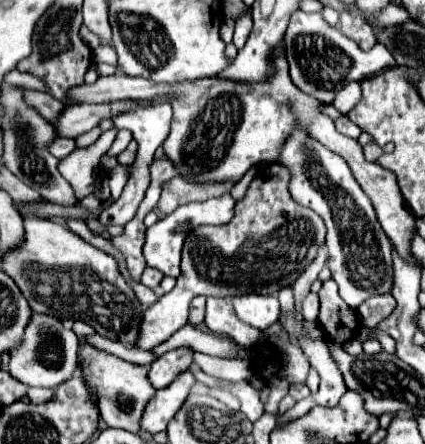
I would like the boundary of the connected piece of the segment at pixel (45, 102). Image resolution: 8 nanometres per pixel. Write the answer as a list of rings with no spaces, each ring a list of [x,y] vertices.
[[[24,90],[24,102],[46,120],[54,120],[54,116],[58,116],[58,112],[62,112],[64,108],[64,104],[54,96],[50,96],[48,92],[36,92],[36,90]]]

